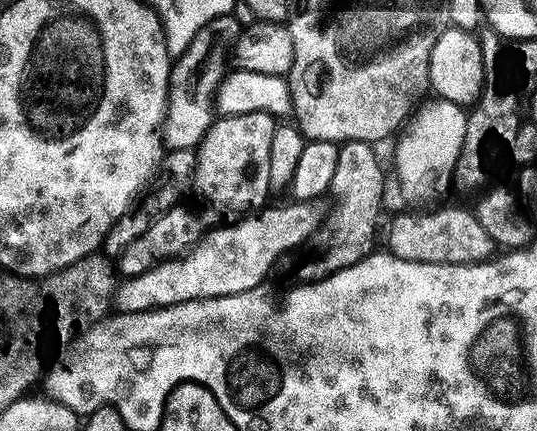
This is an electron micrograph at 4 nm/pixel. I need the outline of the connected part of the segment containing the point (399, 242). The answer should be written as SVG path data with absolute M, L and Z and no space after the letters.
M443 207L440 211L414 211L408 209L394 216L395 247L398 259L417 261L425 265L473 265L494 259L497 248L489 237L485 225L476 217L474 210L463 207Z

